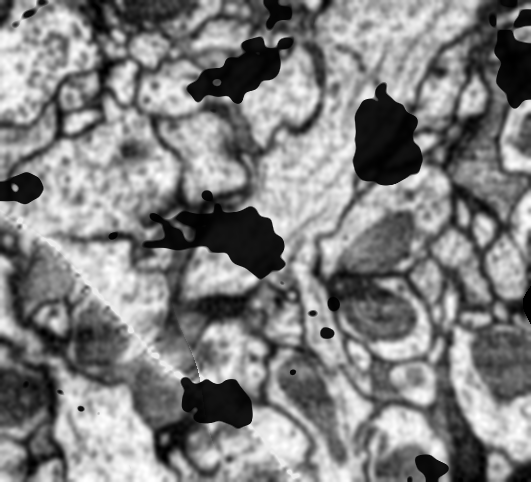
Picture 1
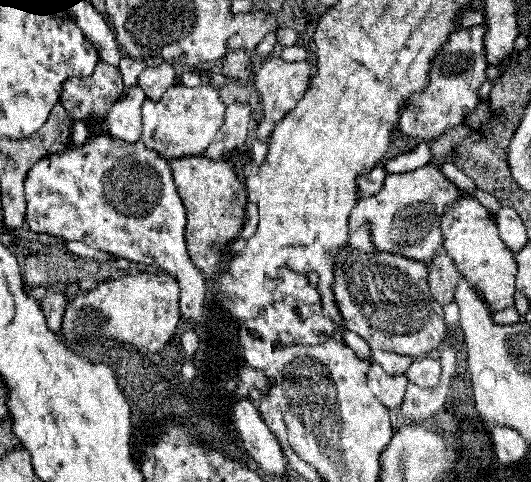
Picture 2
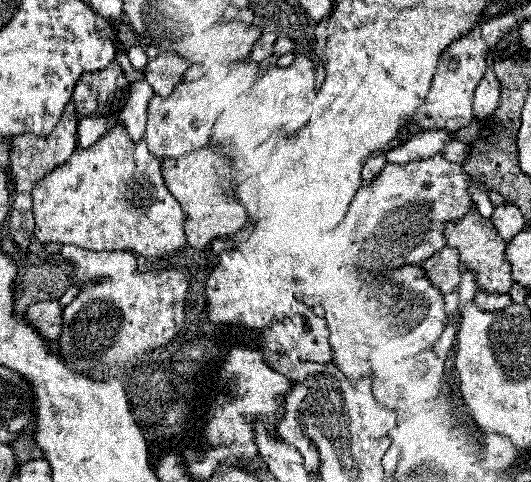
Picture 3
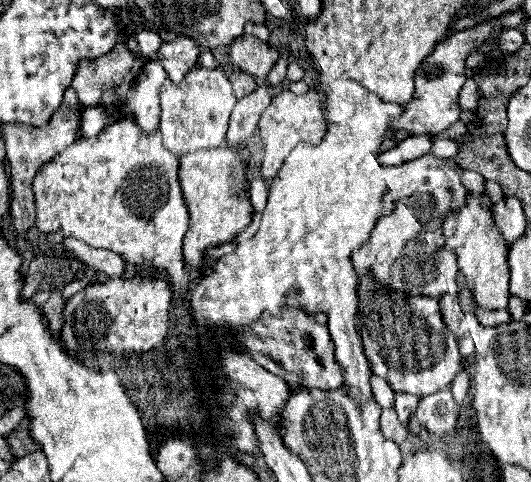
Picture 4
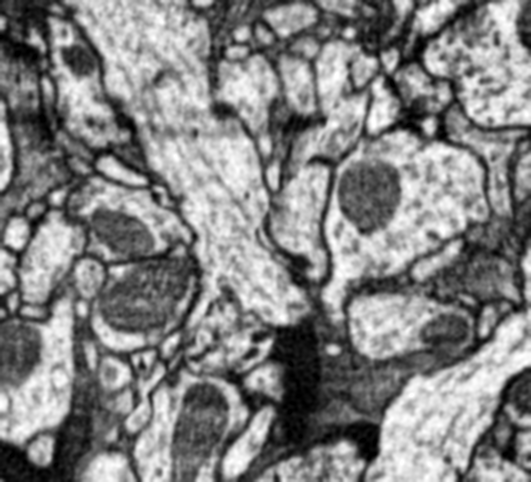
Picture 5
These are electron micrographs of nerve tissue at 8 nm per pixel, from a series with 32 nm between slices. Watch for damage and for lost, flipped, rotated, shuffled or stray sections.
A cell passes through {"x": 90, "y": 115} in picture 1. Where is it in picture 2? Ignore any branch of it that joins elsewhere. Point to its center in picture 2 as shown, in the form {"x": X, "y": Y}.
{"x": 81, "y": 132}

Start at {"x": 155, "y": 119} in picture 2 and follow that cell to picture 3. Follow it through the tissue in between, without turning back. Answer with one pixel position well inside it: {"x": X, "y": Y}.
{"x": 185, "y": 122}

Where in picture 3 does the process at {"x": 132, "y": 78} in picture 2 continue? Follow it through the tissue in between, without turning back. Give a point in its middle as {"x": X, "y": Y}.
{"x": 138, "y": 56}

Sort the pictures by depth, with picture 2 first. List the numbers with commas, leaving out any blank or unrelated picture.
2, 5, 4, 3, 1

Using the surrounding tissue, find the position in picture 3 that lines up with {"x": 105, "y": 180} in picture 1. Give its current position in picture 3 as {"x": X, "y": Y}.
{"x": 112, "y": 197}

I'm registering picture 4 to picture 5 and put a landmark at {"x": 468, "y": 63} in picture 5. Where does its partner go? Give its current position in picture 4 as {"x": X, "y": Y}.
{"x": 61, "y": 35}

